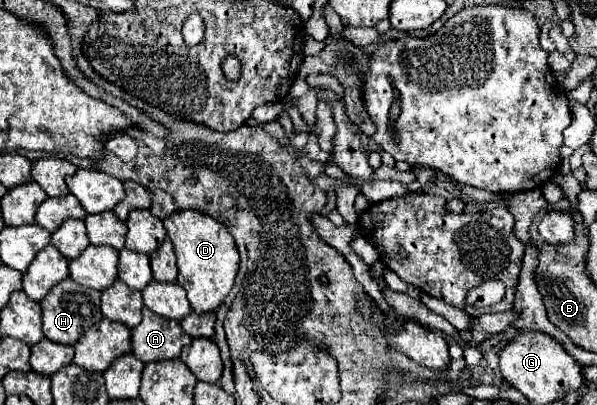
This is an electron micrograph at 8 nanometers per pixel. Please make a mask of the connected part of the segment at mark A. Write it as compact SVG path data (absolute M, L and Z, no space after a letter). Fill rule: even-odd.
M143 308L143 322L131 330L133 356L143 364L179 358L181 350L193 342L175 320L167 320L149 308Z

